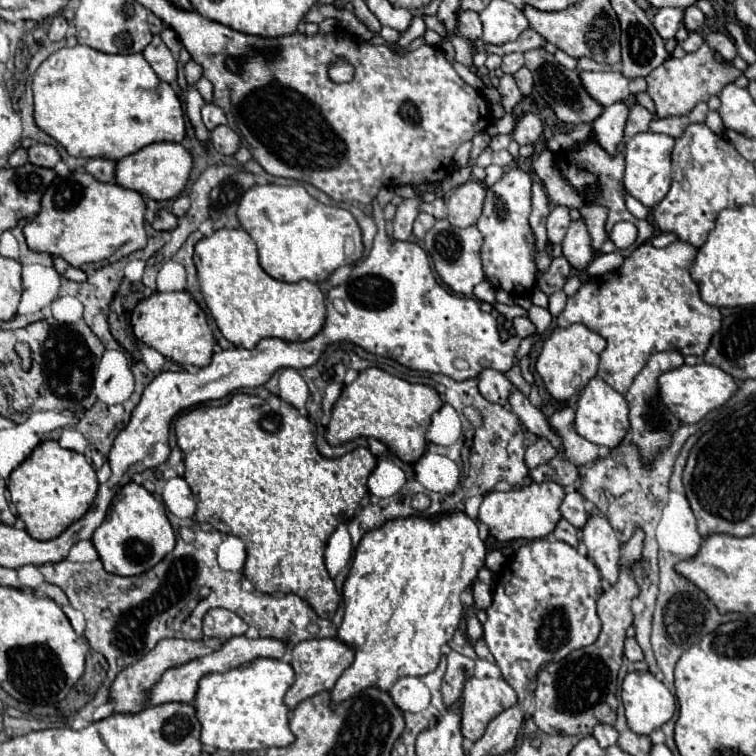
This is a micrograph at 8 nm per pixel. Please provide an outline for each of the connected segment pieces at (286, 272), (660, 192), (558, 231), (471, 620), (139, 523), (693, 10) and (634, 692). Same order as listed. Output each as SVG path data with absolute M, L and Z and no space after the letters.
M255 185L239 201L237 219L253 237L263 271L277 281L325 281L339 265L353 265L363 255L361 229L353 215L313 199L303 185Z
M653 131L637 133L631 141L627 141L627 149L625 149L627 167L625 167L623 185L625 185L625 191L629 195L639 199L647 207L655 207L669 191L669 183L671 183L671 159L669 159L669 155L673 151L673 143L675 143L673 137L653 133Z
M553 207L549 219L547 219L547 239L549 243L557 245L563 241L565 231L569 229L571 217L569 217L569 209L567 207Z
M469 609L469 615L467 615L467 635L469 635L471 643L475 643L475 641L483 635L483 627L481 627L481 623L477 621L473 609Z
M127 483L111 501L109 515L91 537L105 571L115 575L141 575L155 567L175 547L175 533L165 515L165 505L157 501L143 485Z
M693 5L693 7L685 9L685 27L689 31L695 31L699 25L703 25L703 21L705 21L705 15L703 15L703 11L699 7Z
M649 671L627 673L621 689L627 723L637 735L651 735L675 713L675 697Z

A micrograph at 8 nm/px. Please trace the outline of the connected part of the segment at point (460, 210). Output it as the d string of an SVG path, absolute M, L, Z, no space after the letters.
M467 181L467 183L459 185L447 201L449 223L455 227L475 225L481 215L483 201L485 201L485 185L483 183Z

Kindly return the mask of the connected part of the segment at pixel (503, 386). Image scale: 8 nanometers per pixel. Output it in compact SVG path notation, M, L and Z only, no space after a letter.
M485 369L477 381L479 381L481 395L489 403L497 403L497 405L509 407L509 395L513 393L515 387L503 373L493 371L493 369Z

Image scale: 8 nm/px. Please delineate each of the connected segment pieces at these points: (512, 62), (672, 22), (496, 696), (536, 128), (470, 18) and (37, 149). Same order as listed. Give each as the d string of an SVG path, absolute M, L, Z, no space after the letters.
M509 53L503 57L503 63L501 63L501 69L503 73L515 73L523 67L523 53Z
M659 9L659 13L653 17L653 27L657 33L667 41L675 37L679 23L683 21L683 9Z
M491 677L467 679L463 687L463 707L461 707L463 737L479 741L489 721L497 717L501 711L513 707L515 703L517 695L507 681Z
M523 113L515 123L513 139L519 145L531 145L541 137L541 133L543 133L541 119L537 115L533 115L533 113Z
M461 11L459 13L459 35L469 39L469 41L479 41L481 39L481 21L479 13L475 11Z
M33 143L27 153L29 153L29 161L39 167L55 167L55 163L61 161L61 157L53 145Z

